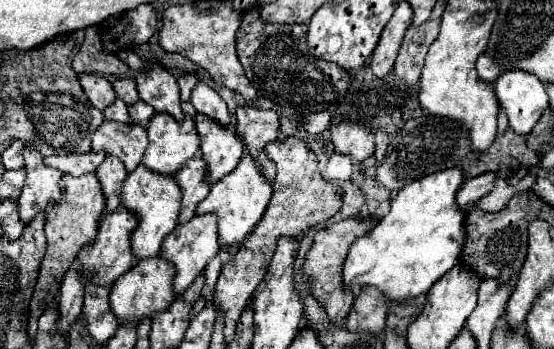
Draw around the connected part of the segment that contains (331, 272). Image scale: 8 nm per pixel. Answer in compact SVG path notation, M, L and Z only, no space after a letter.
M347 218L347 220L341 220L321 232L315 234L315 242L313 242L313 248L309 250L305 262L303 262L303 276L309 278L309 290L311 290L311 296L325 308L329 320L335 324L335 326L341 326L345 320L347 320L347 314L353 306L353 292L343 288L341 284L341 270L343 270L343 262L347 258L347 252L351 248L351 244L355 242L355 238L361 238L363 234L367 234L375 224L365 220L361 222L359 218Z

